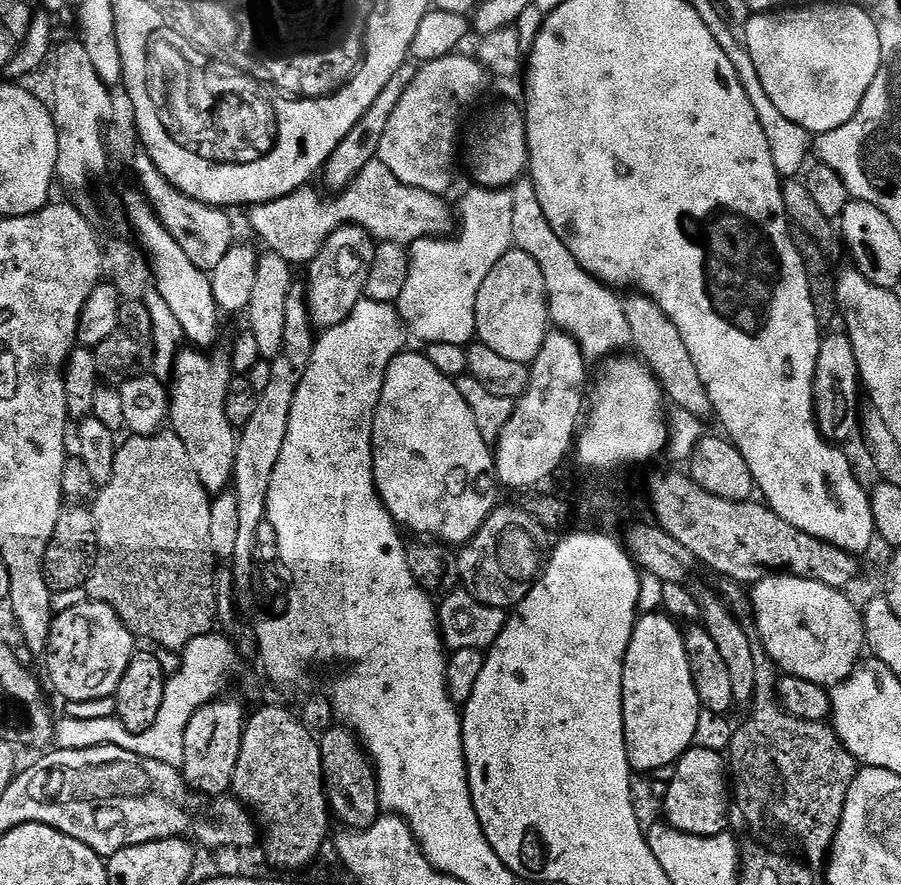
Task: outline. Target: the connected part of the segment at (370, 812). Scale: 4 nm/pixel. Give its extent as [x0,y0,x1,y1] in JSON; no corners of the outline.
[319,726,382,828]

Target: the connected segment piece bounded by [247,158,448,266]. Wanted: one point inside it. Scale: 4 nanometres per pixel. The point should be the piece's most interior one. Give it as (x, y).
(296, 229)

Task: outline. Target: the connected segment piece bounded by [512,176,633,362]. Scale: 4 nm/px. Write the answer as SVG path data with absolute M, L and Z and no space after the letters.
M523 176L518 179L512 188L512 194L514 200L514 244L515 247L522 249L526 254L533 256L540 264L540 269L546 282L546 290L548 291L548 311L551 323L561 333L567 333L576 340L578 347L581 348L588 362L594 362L594 360L599 360L600 362L605 358L611 357L613 354L619 353L621 350L627 349L624 347L627 344L628 346L631 345L633 339L630 324L623 310L621 297L616 297L612 293L615 291L609 285L591 276L578 263L575 256L572 255L571 248L568 247L567 239L553 226L544 208L542 208L537 188L534 186L534 182L530 176Z

